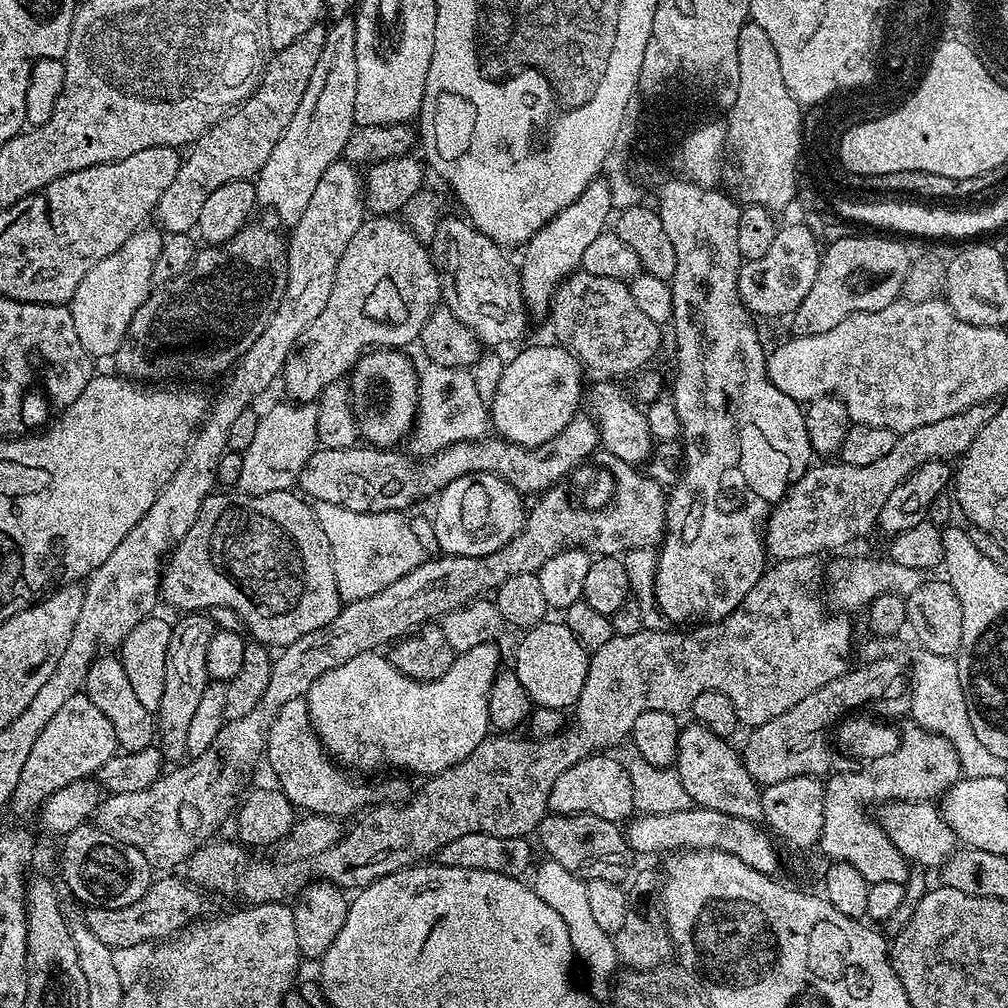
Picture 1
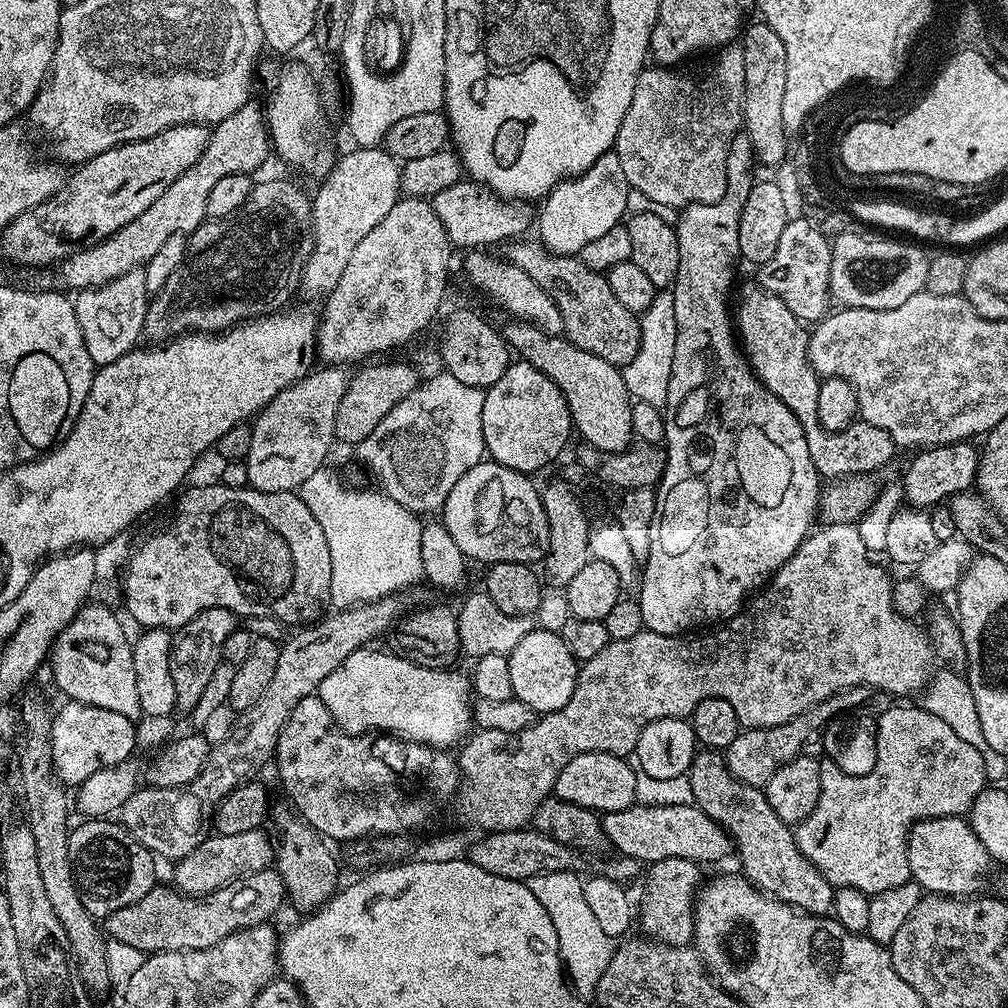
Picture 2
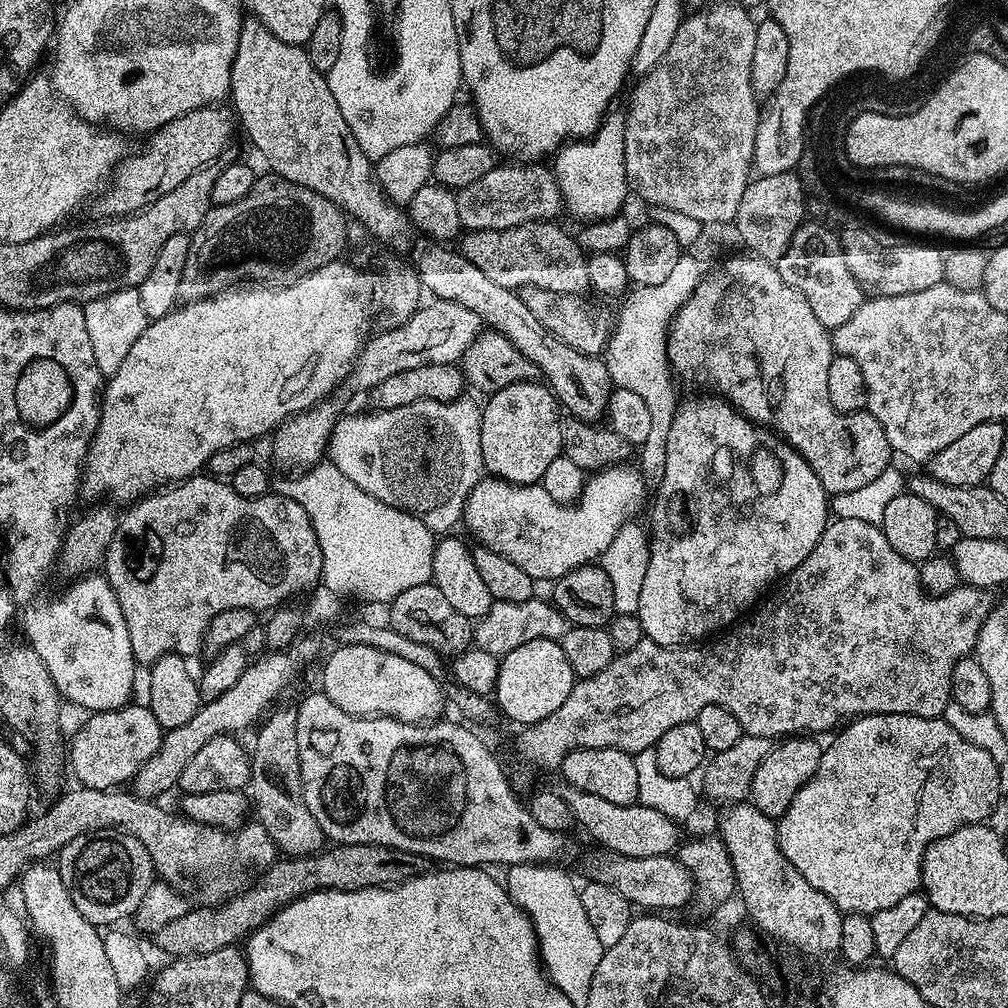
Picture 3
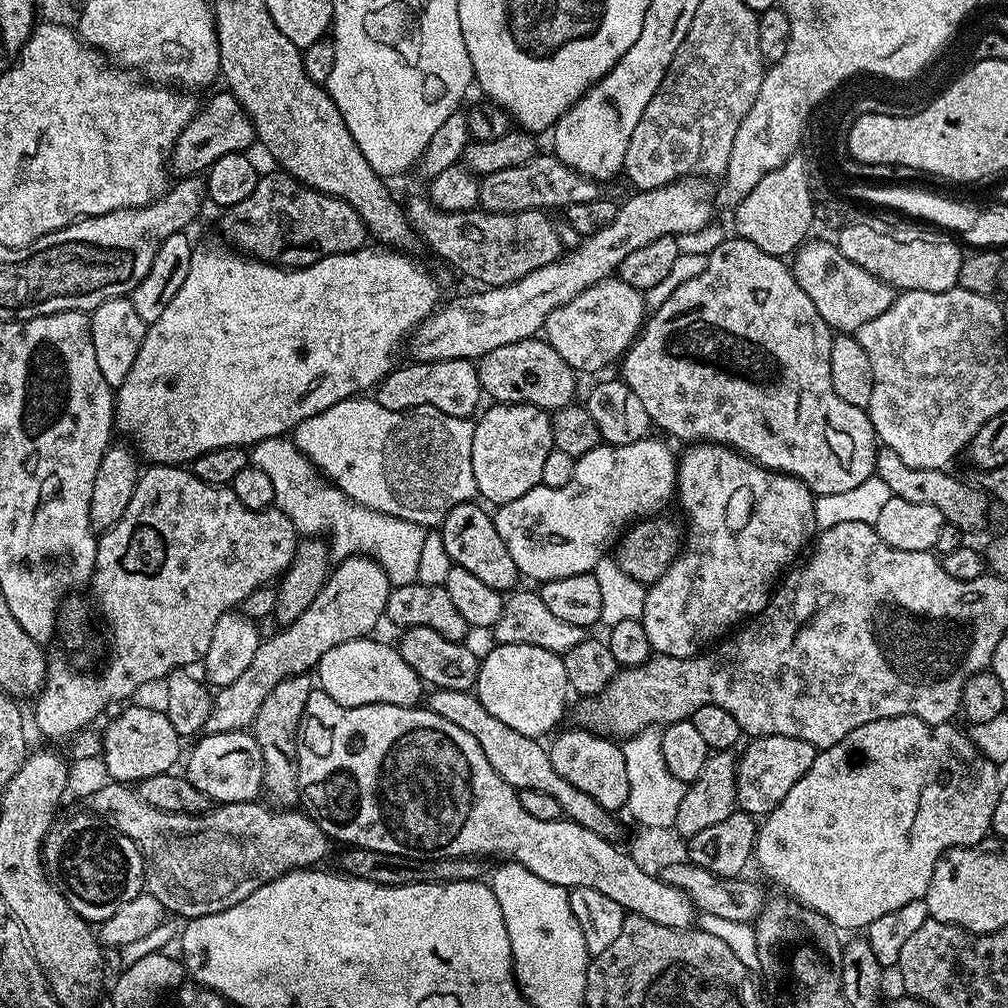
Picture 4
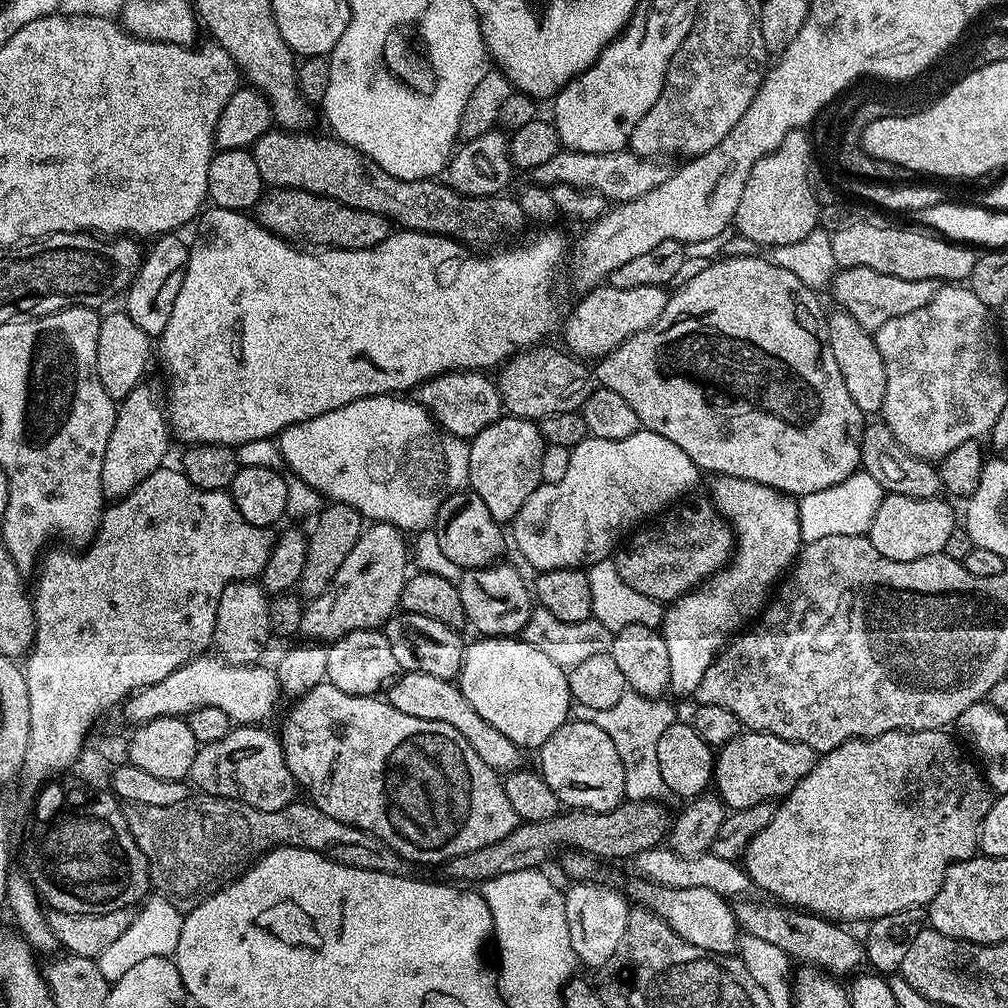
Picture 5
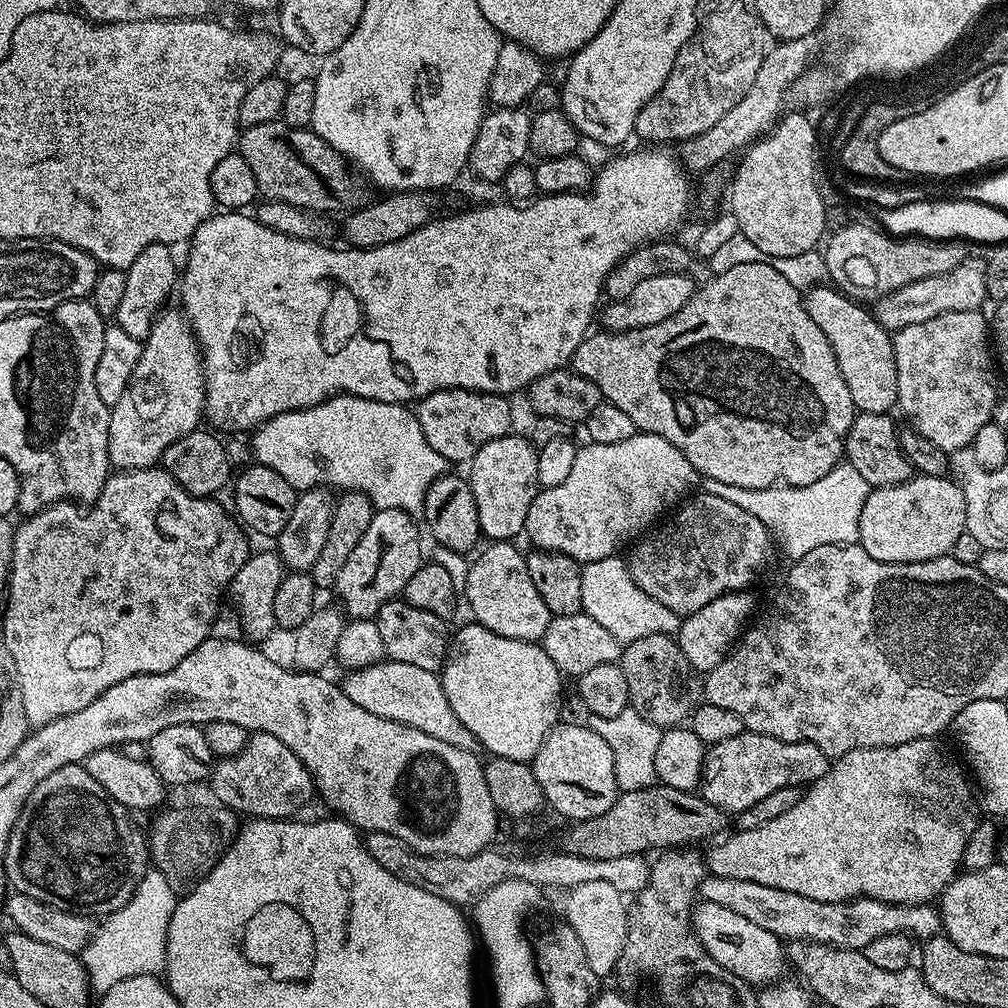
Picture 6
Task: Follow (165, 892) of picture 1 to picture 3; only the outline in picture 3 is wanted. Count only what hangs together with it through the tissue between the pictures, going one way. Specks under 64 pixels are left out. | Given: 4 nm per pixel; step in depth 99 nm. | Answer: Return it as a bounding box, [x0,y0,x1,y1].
[155,844,429,958]

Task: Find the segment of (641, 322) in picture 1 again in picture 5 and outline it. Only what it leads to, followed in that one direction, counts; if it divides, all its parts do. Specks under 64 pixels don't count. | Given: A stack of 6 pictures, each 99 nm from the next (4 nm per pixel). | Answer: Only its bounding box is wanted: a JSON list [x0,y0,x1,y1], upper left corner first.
[250,130,526,250]

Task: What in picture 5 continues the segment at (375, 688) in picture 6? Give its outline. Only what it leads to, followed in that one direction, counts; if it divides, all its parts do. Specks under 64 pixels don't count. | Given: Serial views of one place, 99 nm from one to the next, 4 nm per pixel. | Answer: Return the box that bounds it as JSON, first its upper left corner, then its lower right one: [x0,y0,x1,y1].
[386,672,525,774]

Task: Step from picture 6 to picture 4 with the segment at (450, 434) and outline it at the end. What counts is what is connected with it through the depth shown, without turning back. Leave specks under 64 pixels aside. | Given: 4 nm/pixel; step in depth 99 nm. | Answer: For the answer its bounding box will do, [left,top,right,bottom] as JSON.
[374,360,482,416]

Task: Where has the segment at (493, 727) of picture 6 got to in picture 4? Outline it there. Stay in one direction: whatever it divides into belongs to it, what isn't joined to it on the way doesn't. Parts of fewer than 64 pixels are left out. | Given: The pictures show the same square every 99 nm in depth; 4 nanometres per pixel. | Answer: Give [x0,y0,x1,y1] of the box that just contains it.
[474,644,570,738]

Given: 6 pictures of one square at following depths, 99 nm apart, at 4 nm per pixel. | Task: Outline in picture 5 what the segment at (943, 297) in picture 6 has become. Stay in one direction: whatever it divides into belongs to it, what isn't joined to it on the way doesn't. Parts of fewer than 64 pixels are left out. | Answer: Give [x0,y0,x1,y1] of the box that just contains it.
[830,268,938,334]

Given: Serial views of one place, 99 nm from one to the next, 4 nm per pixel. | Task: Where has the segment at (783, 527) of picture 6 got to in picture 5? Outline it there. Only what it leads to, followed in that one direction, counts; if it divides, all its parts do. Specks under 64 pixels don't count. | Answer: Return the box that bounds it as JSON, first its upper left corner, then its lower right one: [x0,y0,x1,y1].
[799,470,885,541]

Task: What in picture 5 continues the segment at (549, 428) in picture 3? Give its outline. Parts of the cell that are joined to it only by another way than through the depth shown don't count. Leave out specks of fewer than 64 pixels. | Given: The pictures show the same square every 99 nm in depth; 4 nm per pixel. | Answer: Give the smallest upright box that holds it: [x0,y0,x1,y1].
[466,414,546,522]

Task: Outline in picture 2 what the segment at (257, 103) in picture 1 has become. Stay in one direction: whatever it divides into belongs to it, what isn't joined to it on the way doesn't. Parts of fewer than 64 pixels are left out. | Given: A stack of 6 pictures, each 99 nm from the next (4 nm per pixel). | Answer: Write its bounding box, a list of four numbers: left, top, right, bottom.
[55,102,270,290]

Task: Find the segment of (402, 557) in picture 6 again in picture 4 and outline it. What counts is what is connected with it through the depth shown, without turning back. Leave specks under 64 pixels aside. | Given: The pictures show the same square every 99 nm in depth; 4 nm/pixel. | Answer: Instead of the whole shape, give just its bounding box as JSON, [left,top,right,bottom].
[204,556,393,734]

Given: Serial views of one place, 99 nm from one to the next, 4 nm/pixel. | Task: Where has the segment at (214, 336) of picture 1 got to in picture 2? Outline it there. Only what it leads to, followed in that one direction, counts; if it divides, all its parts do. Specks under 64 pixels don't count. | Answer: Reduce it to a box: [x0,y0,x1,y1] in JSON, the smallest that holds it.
[143,180,312,346]

